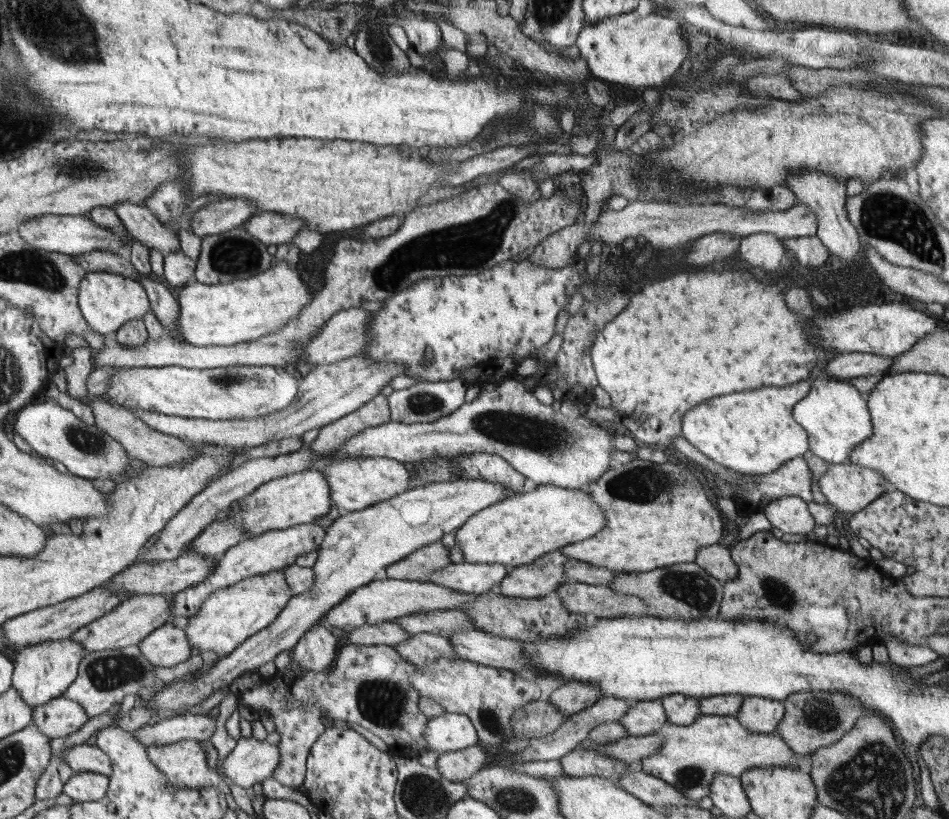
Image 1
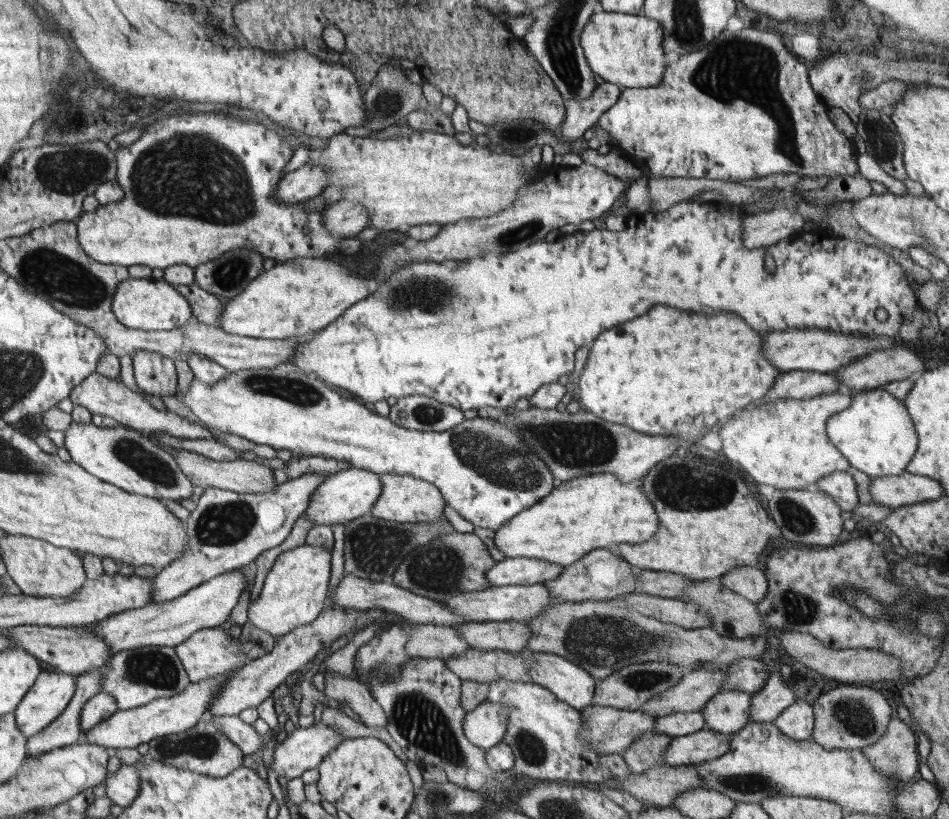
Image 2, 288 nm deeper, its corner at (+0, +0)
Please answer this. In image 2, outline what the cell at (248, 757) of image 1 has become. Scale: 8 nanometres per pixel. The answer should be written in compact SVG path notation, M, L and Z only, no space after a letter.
M313 724L309 728L299 728L277 744L273 752L273 768L277 778L283 776L287 780L299 778L305 770L317 768L327 754L331 754L343 740L327 724Z

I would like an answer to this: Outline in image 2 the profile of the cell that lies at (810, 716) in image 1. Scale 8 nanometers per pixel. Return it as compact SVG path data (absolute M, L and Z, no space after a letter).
M839 684L837 688L821 694L813 702L813 716L815 716L815 726L811 734L811 742L825 750L863 750L865 746L875 744L887 730L889 726L889 714L891 708L887 700L869 688L859 688L857 686L847 686Z

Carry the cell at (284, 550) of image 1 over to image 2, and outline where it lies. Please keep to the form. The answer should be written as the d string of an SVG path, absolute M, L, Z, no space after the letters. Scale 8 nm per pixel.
M231 570L227 574L221 574L219 578L211 578L209 582L203 582L195 590L189 590L187 594L171 602L149 604L139 610L127 610L123 614L115 614L103 622L95 622L83 628L97 634L107 644L109 656L119 654L121 650L131 650L141 646L175 648L183 644L187 638L191 638L191 634L197 634L199 630L219 628L225 620L229 620L231 610L235 610L245 590L247 590L247 576L241 570Z

